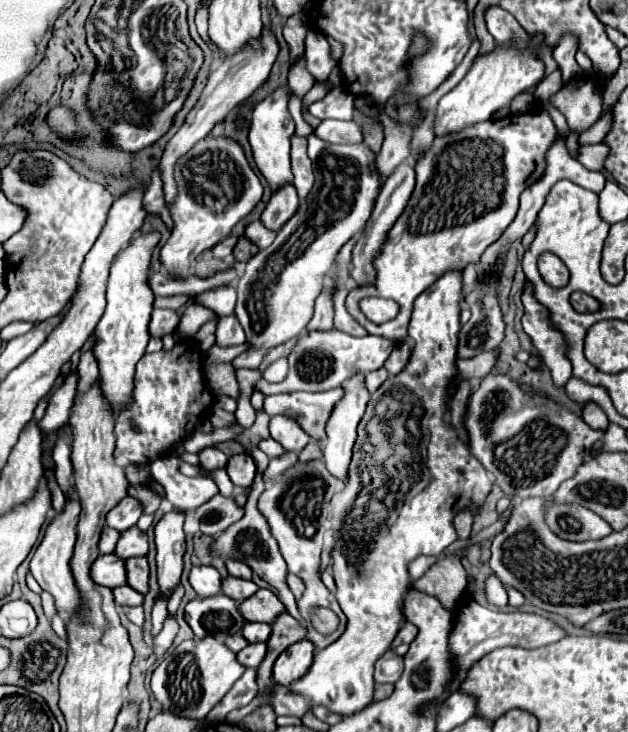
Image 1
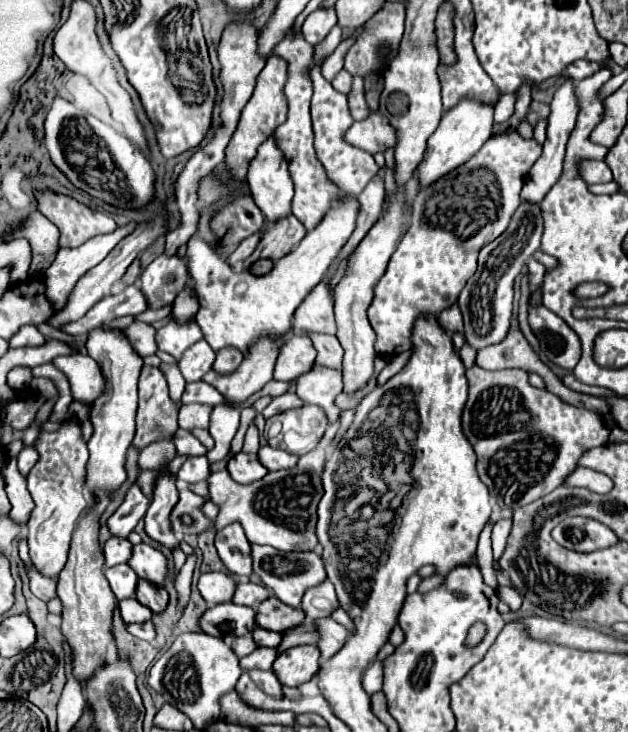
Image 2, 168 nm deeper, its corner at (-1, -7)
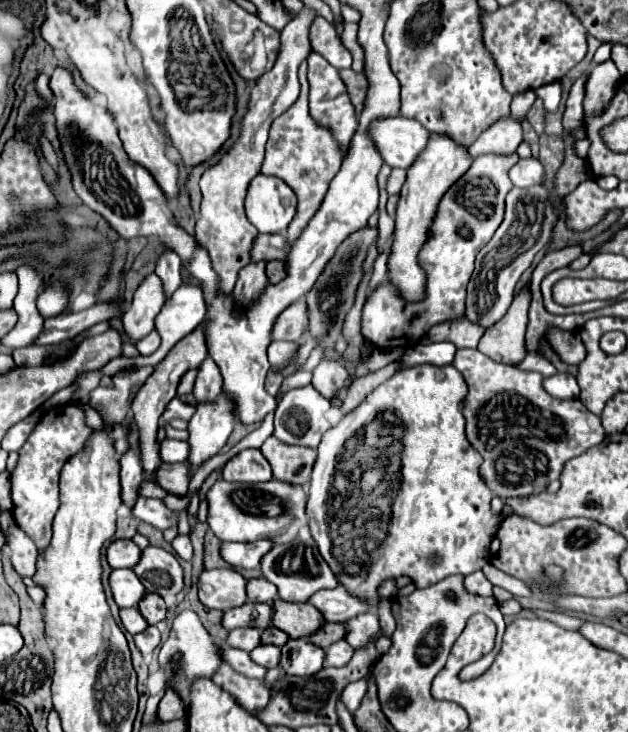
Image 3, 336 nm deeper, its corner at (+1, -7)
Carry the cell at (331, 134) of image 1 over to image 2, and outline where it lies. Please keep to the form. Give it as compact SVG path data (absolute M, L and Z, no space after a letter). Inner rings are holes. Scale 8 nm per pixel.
M372 112L366 120L352 124L352 128L346 132L346 142L374 156L376 152L394 148L398 136L396 136L396 128L390 124L390 120L384 114Z

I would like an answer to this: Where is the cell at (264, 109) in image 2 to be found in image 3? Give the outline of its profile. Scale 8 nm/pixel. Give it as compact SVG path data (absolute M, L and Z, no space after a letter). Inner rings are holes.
M302 10L280 32L280 54L276 58L276 64L260 80L256 80L256 86L252 88L252 94L248 100L248 110L242 118L238 140L200 178L202 206L200 206L200 218L196 222L196 240L210 252L212 266L220 276L220 288L224 292L234 290L238 270L250 262L248 250L250 250L254 238L258 236L258 230L256 230L256 226L252 226L248 222L246 212L244 212L246 190L248 190L250 180L260 172L262 158L264 158L264 144L268 140L270 124L280 114L284 114L284 110L288 110L300 94L298 66L310 54L308 26L314 20L314 16L316 14L312 10Z

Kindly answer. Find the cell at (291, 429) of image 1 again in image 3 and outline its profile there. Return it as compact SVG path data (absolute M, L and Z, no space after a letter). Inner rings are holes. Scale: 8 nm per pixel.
M304 386L304 388L286 392L274 412L274 436L278 436L280 442L284 442L288 446L316 448L322 434L330 428L330 424L326 420L328 408L330 408L330 402L318 390L314 390L314 386Z

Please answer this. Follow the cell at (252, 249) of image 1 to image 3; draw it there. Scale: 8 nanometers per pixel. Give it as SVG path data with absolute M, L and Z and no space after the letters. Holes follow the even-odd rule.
M272 260L272 262L268 262L268 266L266 266L266 276L268 276L268 280L270 280L272 284L280 282L280 278L286 276L286 274L284 274L284 262L282 262L282 260Z

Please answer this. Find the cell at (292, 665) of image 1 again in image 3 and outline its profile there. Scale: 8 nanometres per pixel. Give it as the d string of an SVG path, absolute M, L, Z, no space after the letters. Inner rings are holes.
M300 638L300 640L288 640L282 646L282 656L280 656L280 668L288 676L312 676L322 668L324 660L324 650L314 646L310 640Z

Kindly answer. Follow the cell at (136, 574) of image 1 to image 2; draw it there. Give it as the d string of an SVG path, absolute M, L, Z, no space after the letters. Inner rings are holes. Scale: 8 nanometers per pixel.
M140 580L136 588L136 600L144 606L148 606L154 614L160 614L168 606L168 592L158 586L150 586L150 582Z

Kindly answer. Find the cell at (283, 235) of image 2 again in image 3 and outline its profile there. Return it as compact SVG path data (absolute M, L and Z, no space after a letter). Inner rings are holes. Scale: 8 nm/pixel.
M260 260L260 262L250 262L250 266L244 266L244 270L240 270L234 288L234 300L240 302L240 306L248 306L266 288L268 278L264 274L264 268L266 262Z

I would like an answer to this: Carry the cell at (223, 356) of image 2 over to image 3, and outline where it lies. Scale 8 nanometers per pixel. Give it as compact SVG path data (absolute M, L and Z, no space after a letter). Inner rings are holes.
M206 358L202 362L202 366L198 368L198 378L194 384L194 396L198 402L206 402L206 400L214 400L220 394L220 368L216 368L216 362L212 362L212 358Z

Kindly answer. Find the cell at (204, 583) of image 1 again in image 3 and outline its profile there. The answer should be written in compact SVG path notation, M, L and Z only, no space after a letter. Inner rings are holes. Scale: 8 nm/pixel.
M234 568L204 570L198 580L198 592L204 606L224 612L246 602L246 580Z

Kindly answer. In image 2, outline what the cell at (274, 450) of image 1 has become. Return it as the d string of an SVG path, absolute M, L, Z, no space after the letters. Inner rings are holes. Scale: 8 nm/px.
M268 444L258 450L258 458L268 470L288 470L288 468L294 468L298 464L298 456L296 454L272 448Z

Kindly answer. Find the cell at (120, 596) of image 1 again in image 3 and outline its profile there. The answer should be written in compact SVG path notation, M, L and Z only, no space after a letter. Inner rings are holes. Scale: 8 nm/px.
M134 606L132 610L120 610L120 620L124 624L124 628L130 632L130 634L138 634L140 630L144 630L148 626L148 622L142 618L140 610Z

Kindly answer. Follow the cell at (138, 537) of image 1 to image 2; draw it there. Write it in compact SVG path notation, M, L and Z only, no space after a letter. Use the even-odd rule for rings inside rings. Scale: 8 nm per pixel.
M142 542L134 546L134 554L128 564L140 578L164 588L164 582L168 578L168 560L160 550Z

